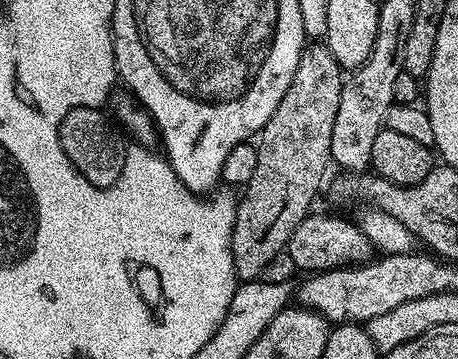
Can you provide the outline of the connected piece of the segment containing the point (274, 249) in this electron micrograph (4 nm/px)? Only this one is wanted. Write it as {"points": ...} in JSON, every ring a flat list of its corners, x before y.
{"points":[[315,42,308,45,298,60,297,71,293,76,284,98,278,103,273,116,259,133,256,141,257,167,253,178,244,187,236,203,231,249,233,250,236,277,243,282,262,277,269,260,284,251,292,231,306,217,313,198,316,196,327,166,331,164,333,123,340,105,343,89,343,70,326,46]]}

